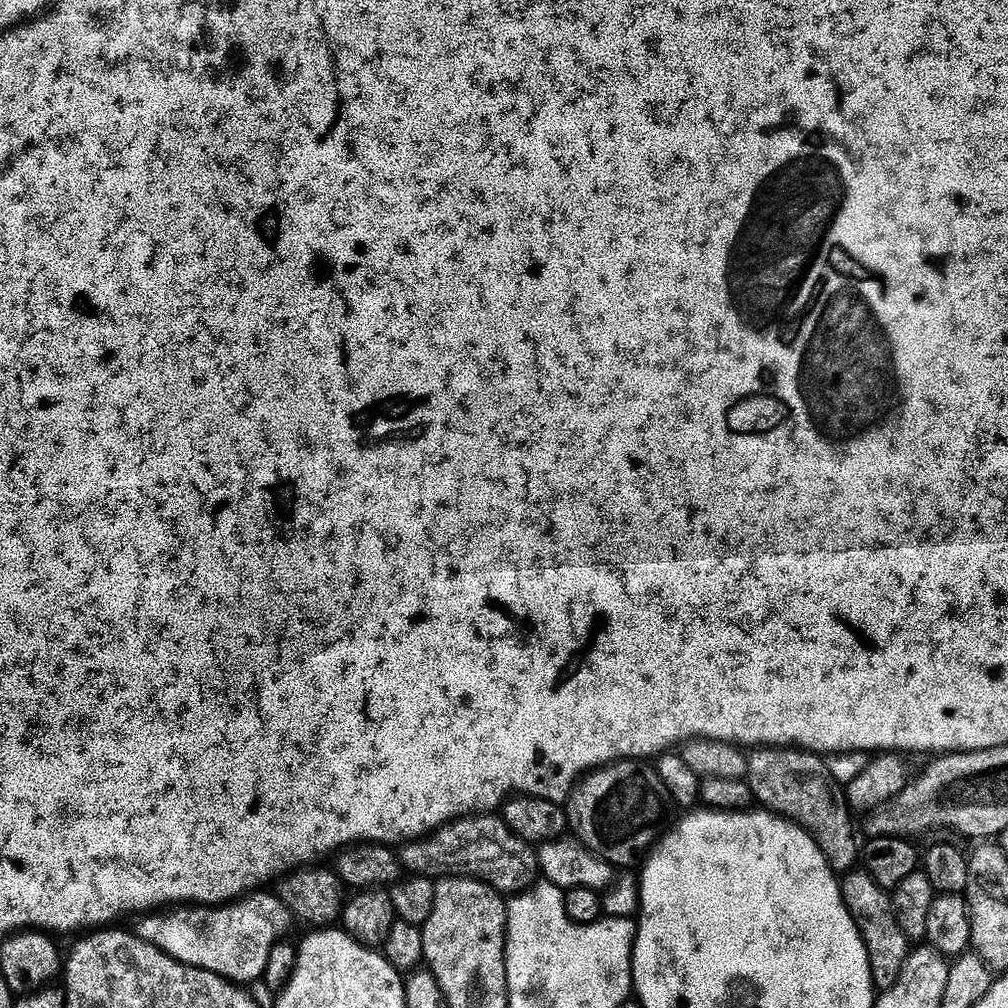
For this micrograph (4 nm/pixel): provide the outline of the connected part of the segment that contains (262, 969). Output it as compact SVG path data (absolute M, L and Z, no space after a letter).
M257 890L235 902L219 906L207 904L176 906L171 910L156 910L151 914L141 915L139 918L141 918L140 925L135 925L134 931L146 942L150 942L150 946L158 946L158 950L170 954L170 958L186 966L210 970L241 986L248 986L251 980L252 984L265 975L271 951L285 935L283 934L284 927L287 926L288 920L290 921L290 913L279 895L272 893L271 896L268 890Z

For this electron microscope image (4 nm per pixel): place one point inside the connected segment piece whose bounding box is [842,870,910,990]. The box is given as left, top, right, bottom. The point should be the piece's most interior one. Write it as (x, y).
(883, 930)

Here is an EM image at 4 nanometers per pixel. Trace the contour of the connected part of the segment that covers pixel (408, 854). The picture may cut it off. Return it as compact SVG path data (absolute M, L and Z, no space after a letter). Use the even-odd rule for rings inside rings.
M473 814L453 820L427 836L409 839L398 855L409 873L433 878L471 876L491 884L501 894L526 892L541 875L537 849L513 834L507 822L496 814Z

